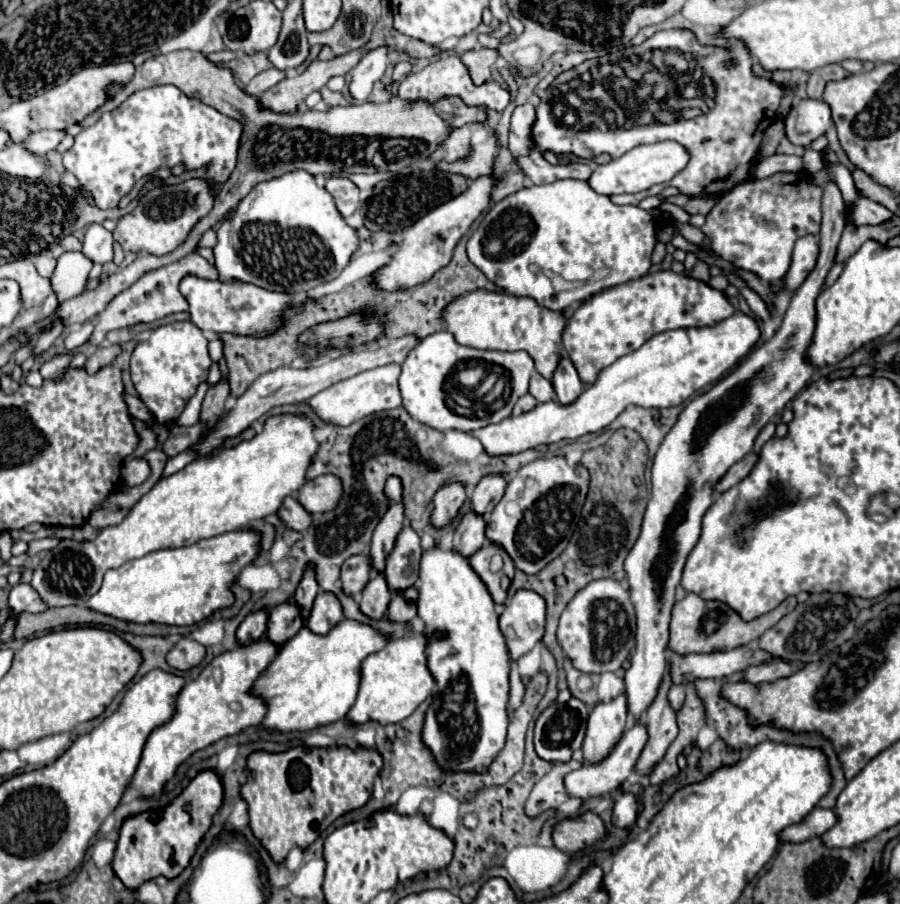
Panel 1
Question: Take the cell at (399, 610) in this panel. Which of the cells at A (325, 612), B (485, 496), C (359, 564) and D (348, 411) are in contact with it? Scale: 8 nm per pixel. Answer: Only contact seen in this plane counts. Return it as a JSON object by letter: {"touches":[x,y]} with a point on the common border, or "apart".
{"A":"apart","B":"apart","C":"apart","D":"apart"}

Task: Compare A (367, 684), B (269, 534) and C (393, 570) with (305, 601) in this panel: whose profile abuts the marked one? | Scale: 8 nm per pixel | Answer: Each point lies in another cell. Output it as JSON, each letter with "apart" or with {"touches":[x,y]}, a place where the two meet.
{"A":"apart","B":"apart","C":"apart"}

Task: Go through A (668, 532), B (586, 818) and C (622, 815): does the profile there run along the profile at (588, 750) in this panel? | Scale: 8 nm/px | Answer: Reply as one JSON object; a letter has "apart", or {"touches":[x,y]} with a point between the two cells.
{"A":{"touches":[626,706]},"B":"apart","C":"apart"}

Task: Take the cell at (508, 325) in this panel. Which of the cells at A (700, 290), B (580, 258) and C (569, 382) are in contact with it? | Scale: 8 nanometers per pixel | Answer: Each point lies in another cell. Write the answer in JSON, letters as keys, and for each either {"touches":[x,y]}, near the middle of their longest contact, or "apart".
{"A":{"touches":[562,339]},"B":{"touches":[535,302]},"C":{"touches":[556,367]}}

